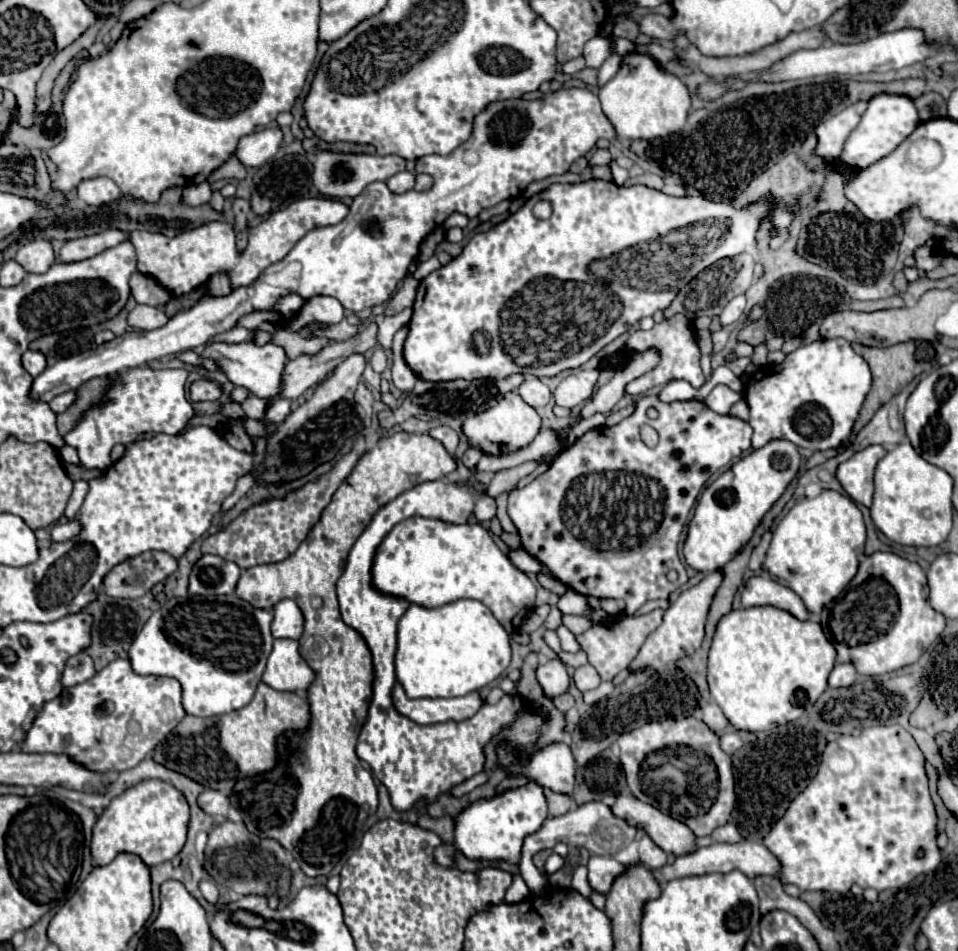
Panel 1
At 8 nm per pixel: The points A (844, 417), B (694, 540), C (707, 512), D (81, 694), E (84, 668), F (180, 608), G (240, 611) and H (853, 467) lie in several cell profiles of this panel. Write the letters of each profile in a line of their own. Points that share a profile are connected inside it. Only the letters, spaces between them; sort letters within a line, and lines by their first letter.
A
B C
D
E
F G
H

